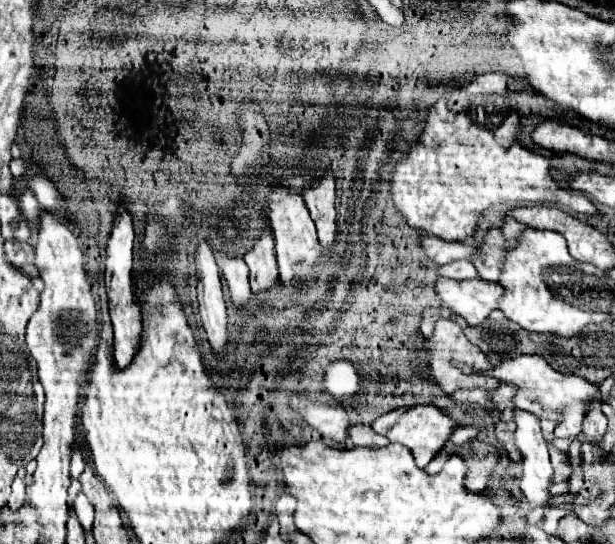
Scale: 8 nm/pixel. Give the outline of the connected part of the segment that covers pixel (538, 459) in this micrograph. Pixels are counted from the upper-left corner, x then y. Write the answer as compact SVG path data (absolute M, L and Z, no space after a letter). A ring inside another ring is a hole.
M514 409L514 413L516 413L516 425L518 425L516 445L524 455L520 489L528 501L536 503L542 509L548 509L552 501L550 485L554 477L554 469L548 457L548 443L542 437L540 423L532 413L522 409Z

